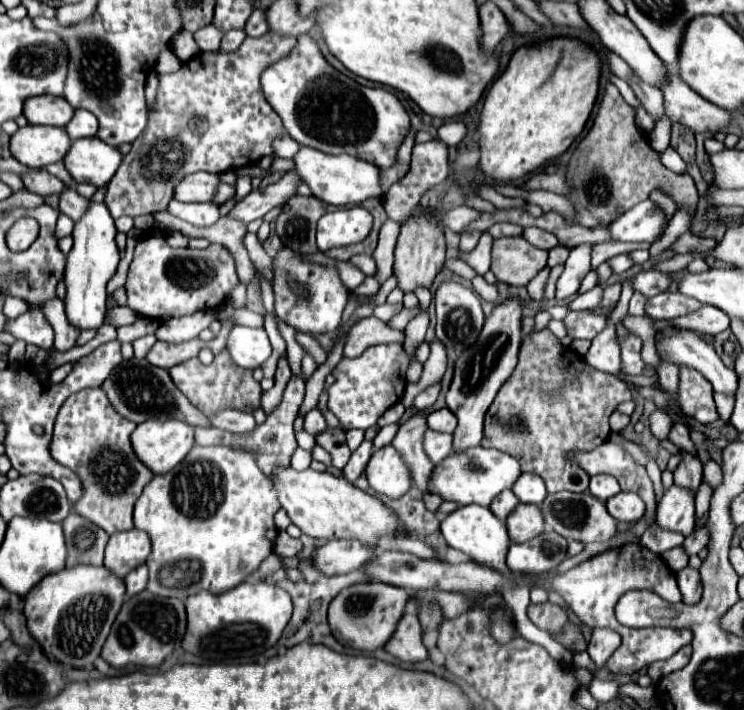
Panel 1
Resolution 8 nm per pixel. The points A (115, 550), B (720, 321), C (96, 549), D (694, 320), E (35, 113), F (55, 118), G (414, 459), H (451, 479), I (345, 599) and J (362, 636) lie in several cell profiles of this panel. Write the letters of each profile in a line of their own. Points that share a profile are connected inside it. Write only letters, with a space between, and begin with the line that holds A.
A
B D
C
E F
G
H
I J

